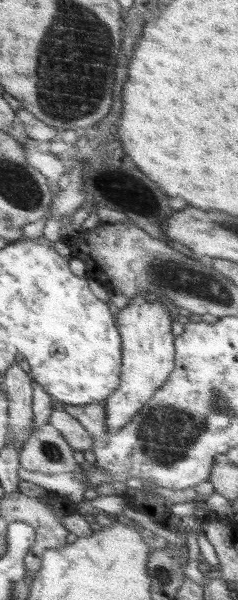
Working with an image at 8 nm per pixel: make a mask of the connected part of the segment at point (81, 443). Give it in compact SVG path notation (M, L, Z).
M54 409L49 424L56 427L69 442L70 447L73 447L76 451L84 452L92 449L93 435L68 412Z

